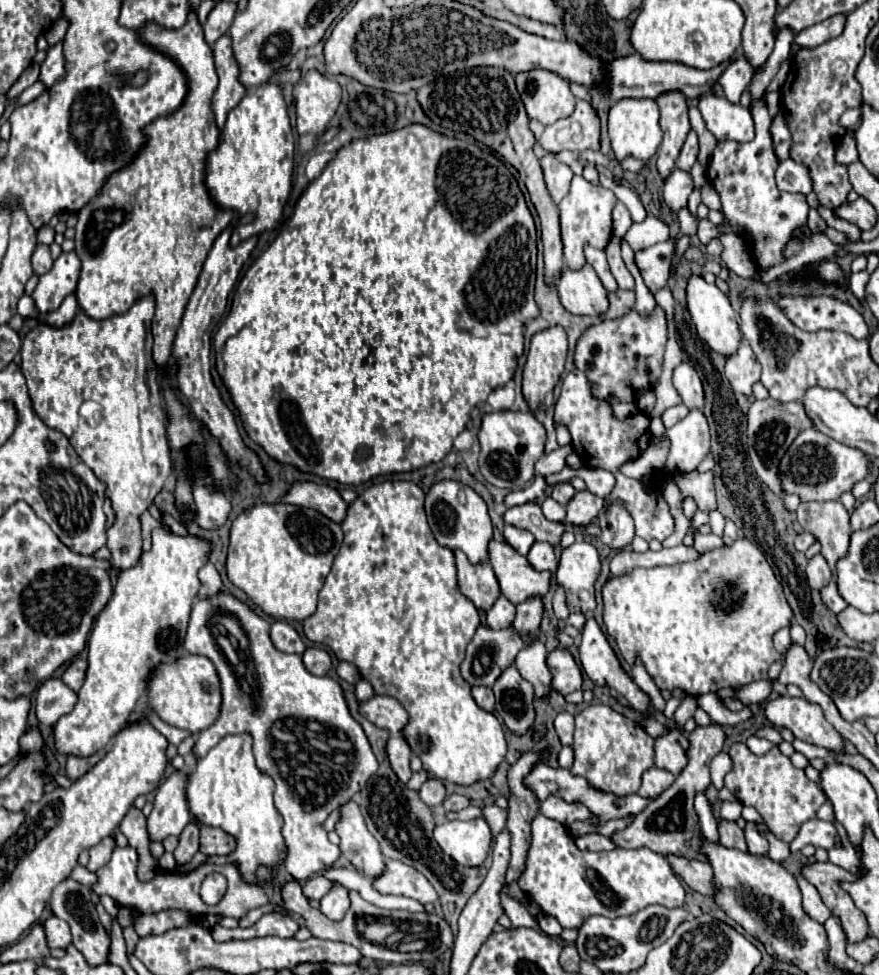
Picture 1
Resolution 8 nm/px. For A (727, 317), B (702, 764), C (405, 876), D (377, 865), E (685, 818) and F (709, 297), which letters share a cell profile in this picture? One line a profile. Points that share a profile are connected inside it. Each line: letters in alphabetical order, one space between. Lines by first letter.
A F
B E
C
D

